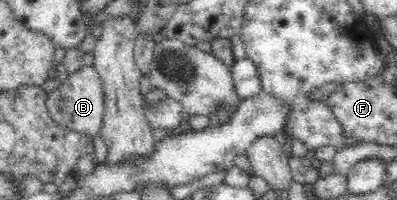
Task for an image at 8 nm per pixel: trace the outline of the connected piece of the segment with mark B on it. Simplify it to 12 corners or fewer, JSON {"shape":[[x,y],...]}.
{"shape":[[93,65],[49,92],[51,118],[100,136],[104,91]]}

